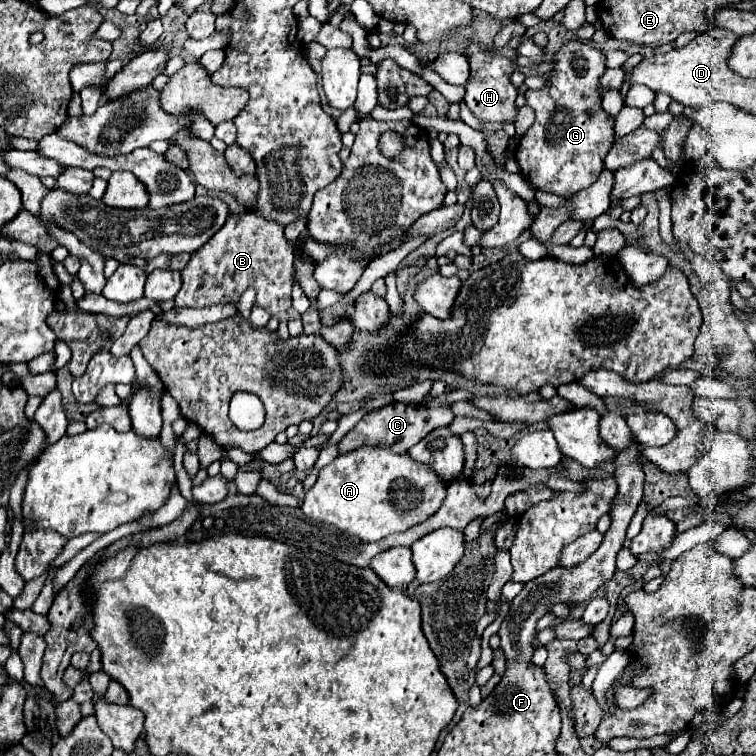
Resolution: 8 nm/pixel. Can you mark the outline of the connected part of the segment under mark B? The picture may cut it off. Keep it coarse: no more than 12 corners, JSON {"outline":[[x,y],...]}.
{"outline":[[248,211],[190,257],[174,307],[292,307],[284,227]]}

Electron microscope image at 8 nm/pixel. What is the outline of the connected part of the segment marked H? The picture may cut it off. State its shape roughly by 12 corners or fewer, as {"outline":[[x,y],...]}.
{"outline":[[468,45],[468,109],[482,123],[514,121],[512,63]]}

